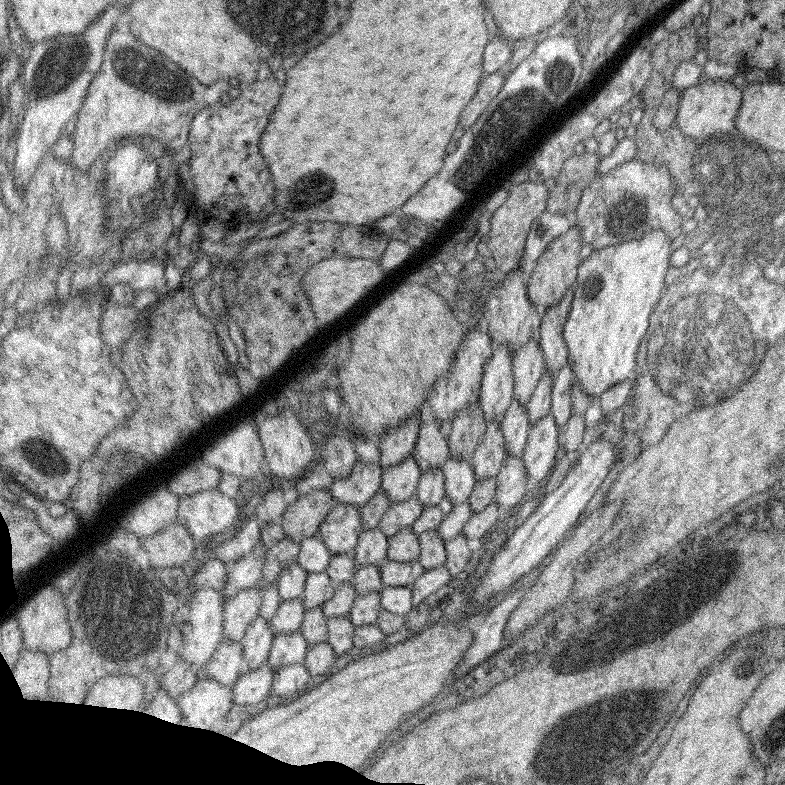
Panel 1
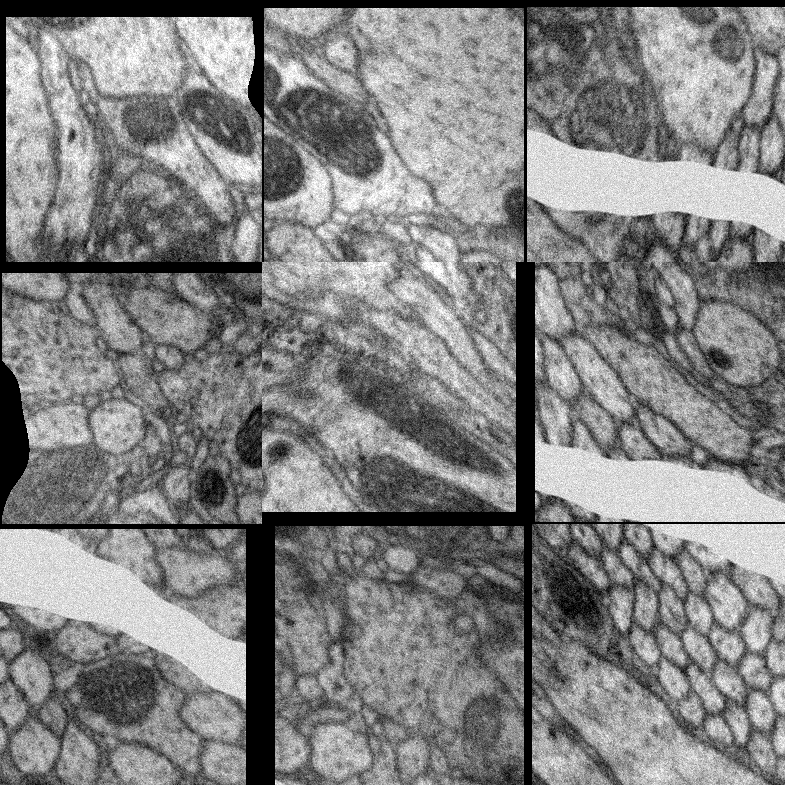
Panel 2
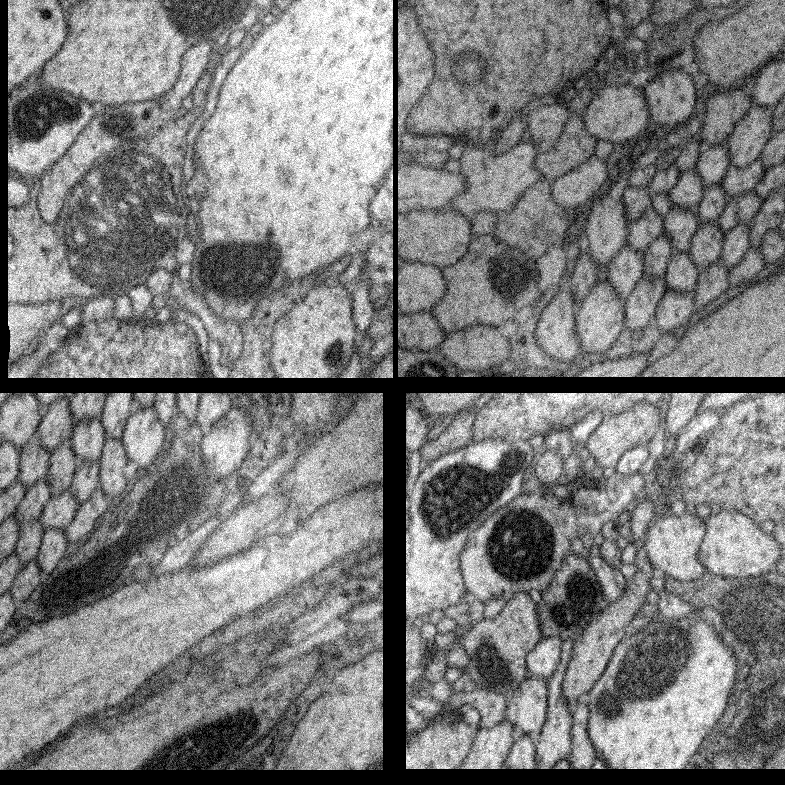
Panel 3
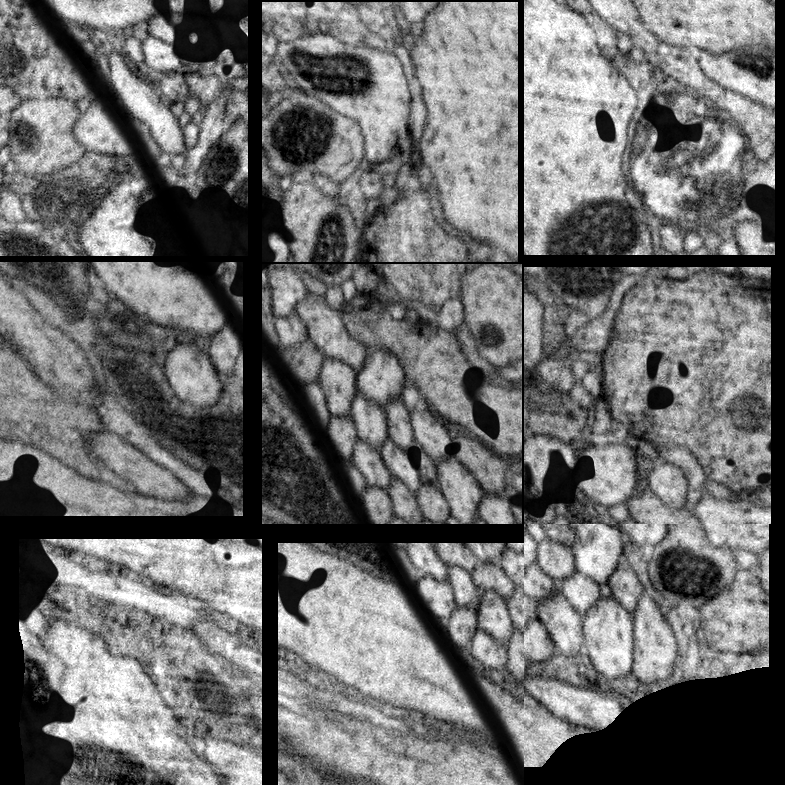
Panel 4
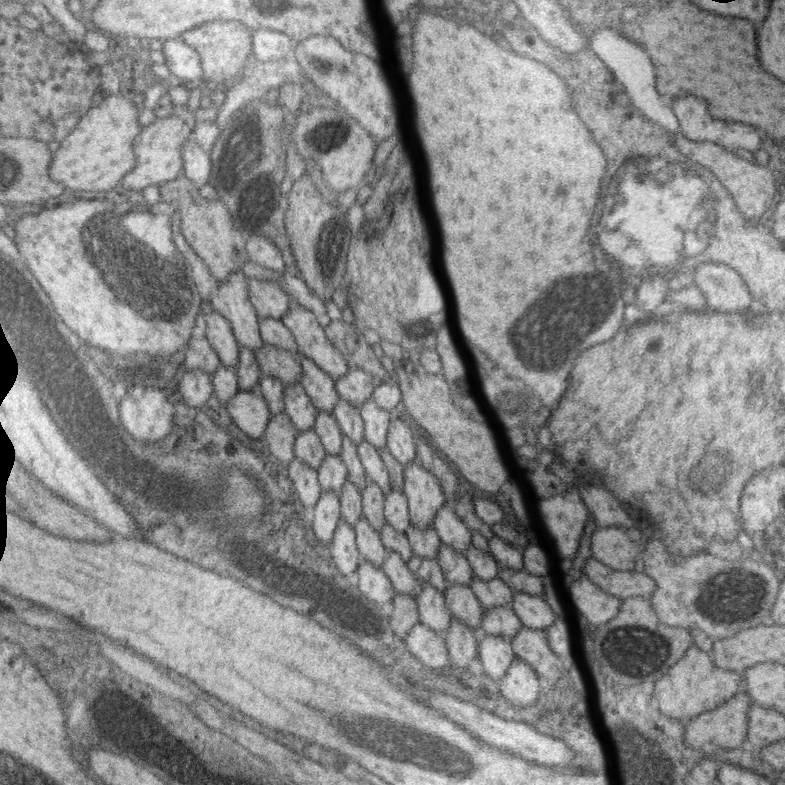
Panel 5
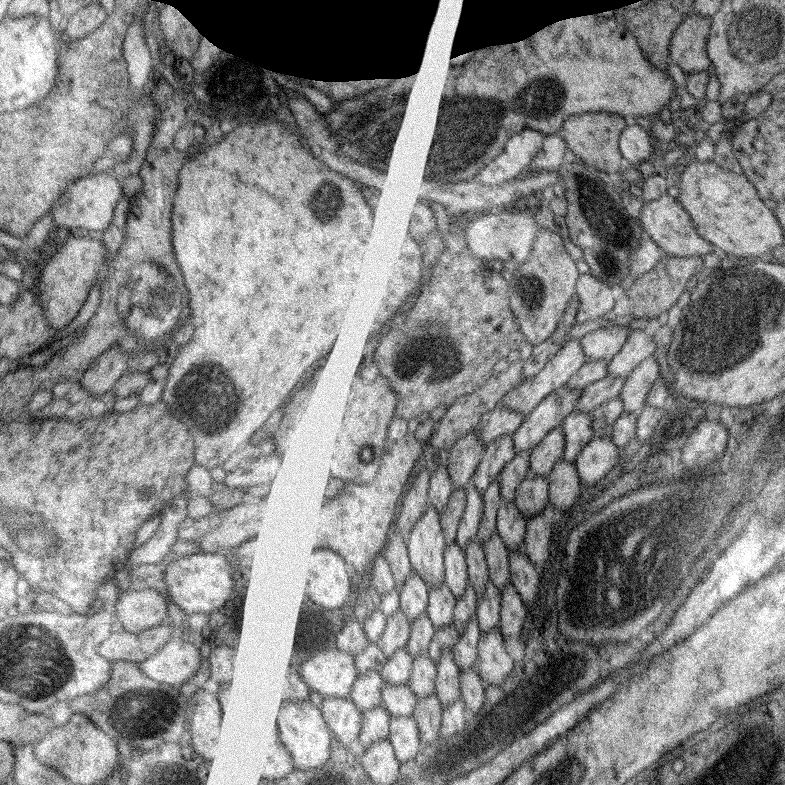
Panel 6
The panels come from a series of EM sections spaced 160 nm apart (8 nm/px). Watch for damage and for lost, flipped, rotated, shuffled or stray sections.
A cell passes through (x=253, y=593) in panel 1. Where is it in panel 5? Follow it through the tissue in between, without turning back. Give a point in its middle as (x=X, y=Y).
(x=532, y=610)

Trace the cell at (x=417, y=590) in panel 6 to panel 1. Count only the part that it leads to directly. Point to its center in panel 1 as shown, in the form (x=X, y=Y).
(x=314, y=554)

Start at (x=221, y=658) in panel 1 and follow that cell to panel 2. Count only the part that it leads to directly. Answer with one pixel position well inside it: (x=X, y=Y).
(x=11, y=707)

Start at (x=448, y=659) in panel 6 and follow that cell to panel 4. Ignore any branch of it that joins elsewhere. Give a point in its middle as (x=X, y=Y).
(x=494, y=616)

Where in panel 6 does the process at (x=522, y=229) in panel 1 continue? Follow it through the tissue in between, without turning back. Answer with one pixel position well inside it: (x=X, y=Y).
(x=542, y=286)

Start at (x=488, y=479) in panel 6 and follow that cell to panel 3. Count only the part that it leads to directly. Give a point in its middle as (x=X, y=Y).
(x=33, y=464)

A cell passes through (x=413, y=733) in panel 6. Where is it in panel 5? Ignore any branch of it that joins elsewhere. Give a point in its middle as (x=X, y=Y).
(x=497, y=655)

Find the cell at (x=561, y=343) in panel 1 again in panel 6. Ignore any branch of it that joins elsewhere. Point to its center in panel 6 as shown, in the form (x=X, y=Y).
(x=644, y=375)

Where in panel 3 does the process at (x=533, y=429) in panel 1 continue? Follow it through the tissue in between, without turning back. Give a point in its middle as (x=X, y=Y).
(x=143, y=436)

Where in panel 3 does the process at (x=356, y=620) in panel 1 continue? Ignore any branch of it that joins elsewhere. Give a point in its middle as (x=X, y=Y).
(x=774, y=206)

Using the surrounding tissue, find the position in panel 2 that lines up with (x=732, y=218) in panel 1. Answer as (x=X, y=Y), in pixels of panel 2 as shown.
(x=64, y=515)

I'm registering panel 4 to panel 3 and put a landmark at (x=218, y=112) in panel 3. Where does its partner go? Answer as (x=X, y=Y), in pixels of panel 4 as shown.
(x=591, y=65)

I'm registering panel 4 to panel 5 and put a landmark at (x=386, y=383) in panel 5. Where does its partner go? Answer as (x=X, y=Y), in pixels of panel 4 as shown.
(x=401, y=347)

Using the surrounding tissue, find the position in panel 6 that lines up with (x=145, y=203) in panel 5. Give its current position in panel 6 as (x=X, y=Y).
(x=708, y=271)

